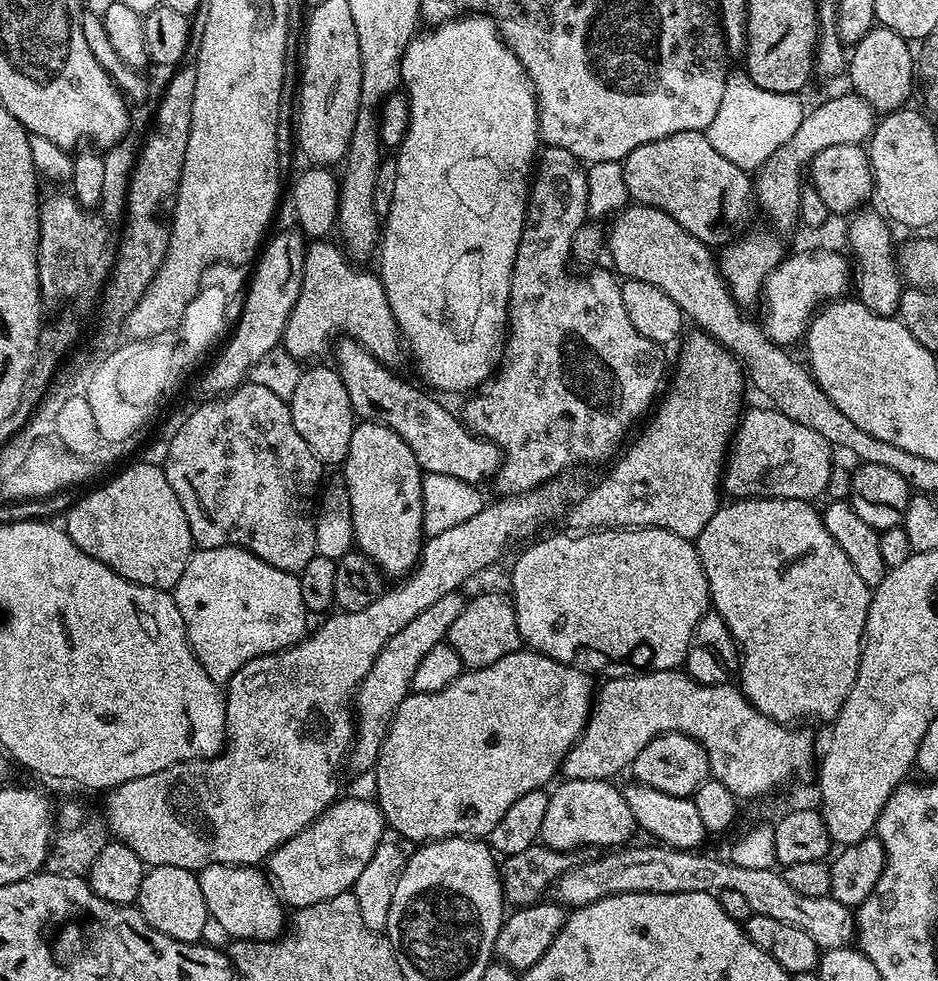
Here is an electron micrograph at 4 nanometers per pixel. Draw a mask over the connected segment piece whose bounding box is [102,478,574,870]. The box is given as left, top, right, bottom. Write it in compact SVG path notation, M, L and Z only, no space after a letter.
M557 478L548 481L541 488L536 488L532 492L524 492L520 496L496 498L500 500L494 501L493 504L492 501L485 503L484 508L478 510L478 514L474 514L474 518L466 518L466 522L444 531L443 534L427 537L423 548L420 550L420 558L416 561L416 567L397 583L400 584L397 588L389 587L381 592L377 600L370 602L370 606L366 606L366 610L358 610L357 612L337 611L335 613L336 616L329 615L327 617L329 620L317 632L315 630L309 631L304 639L296 644L283 648L280 652L272 652L269 656L259 656L243 664L226 681L226 695L224 697L226 734L228 735L226 750L218 756L211 756L209 760L187 760L186 762L178 762L174 766L166 766L166 770L158 770L158 774L146 774L146 778L134 778L126 781L124 784L119 784L117 788L111 789L107 793L108 801L102 804L103 811L106 813L109 833L119 843L130 846L130 850L134 850L134 854L138 854L138 858L142 858L145 866L153 868L158 866L182 866L183 868L199 870L211 864L246 864L256 866L261 862L267 861L268 855L279 844L294 838L294 834L298 834L310 822L318 819L341 795L340 780L336 775L340 772L340 763L343 760L345 763L346 757L349 755L354 743L354 737L358 732L357 725L354 723L354 704L352 699L357 695L360 683L366 678L370 666L374 666L378 654L388 644L388 640L394 638L394 634L398 634L398 630L402 630L402 626L407 626L409 622L414 622L414 618L418 618L418 614L422 614L422 610L426 610L426 606L434 606L434 602L438 602L438 598L463 589L463 584L471 576L476 576L483 568L490 567L507 550L508 544L514 543L519 536L532 531L547 516L556 516L559 512L561 515L567 509L573 496L574 493L572 493L571 486L564 481L564 478Z

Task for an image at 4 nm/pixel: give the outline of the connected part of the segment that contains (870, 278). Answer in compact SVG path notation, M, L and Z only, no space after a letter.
M857 211L847 221L849 222L847 251L850 253L850 280L854 285L854 292L856 288L855 295L860 304L866 306L866 310L879 316L896 316L898 302L902 298L906 284L898 267L894 244L892 248L891 230L893 229L879 211L868 211Z

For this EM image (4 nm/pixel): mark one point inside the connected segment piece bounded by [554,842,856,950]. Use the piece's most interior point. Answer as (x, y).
(653, 867)

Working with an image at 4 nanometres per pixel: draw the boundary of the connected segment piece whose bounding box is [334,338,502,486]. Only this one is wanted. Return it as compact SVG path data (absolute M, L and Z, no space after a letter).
M339 339L334 346L335 352L337 362L335 361L334 367L346 386L346 394L350 394L350 406L356 411L357 417L361 421L369 420L394 430L394 434L398 434L398 438L402 438L402 442L406 442L406 446L414 450L414 458L418 458L424 472L450 474L462 482L477 486L483 485L483 480L491 481L495 477L496 471L500 469L502 457L500 448L493 440L471 432L457 413L455 416L446 405L439 404L432 396L427 396L432 394L425 391L423 387L415 388L410 381L399 380L392 373L395 371L389 365L374 358L374 354L370 354L370 350L363 348L357 340Z

